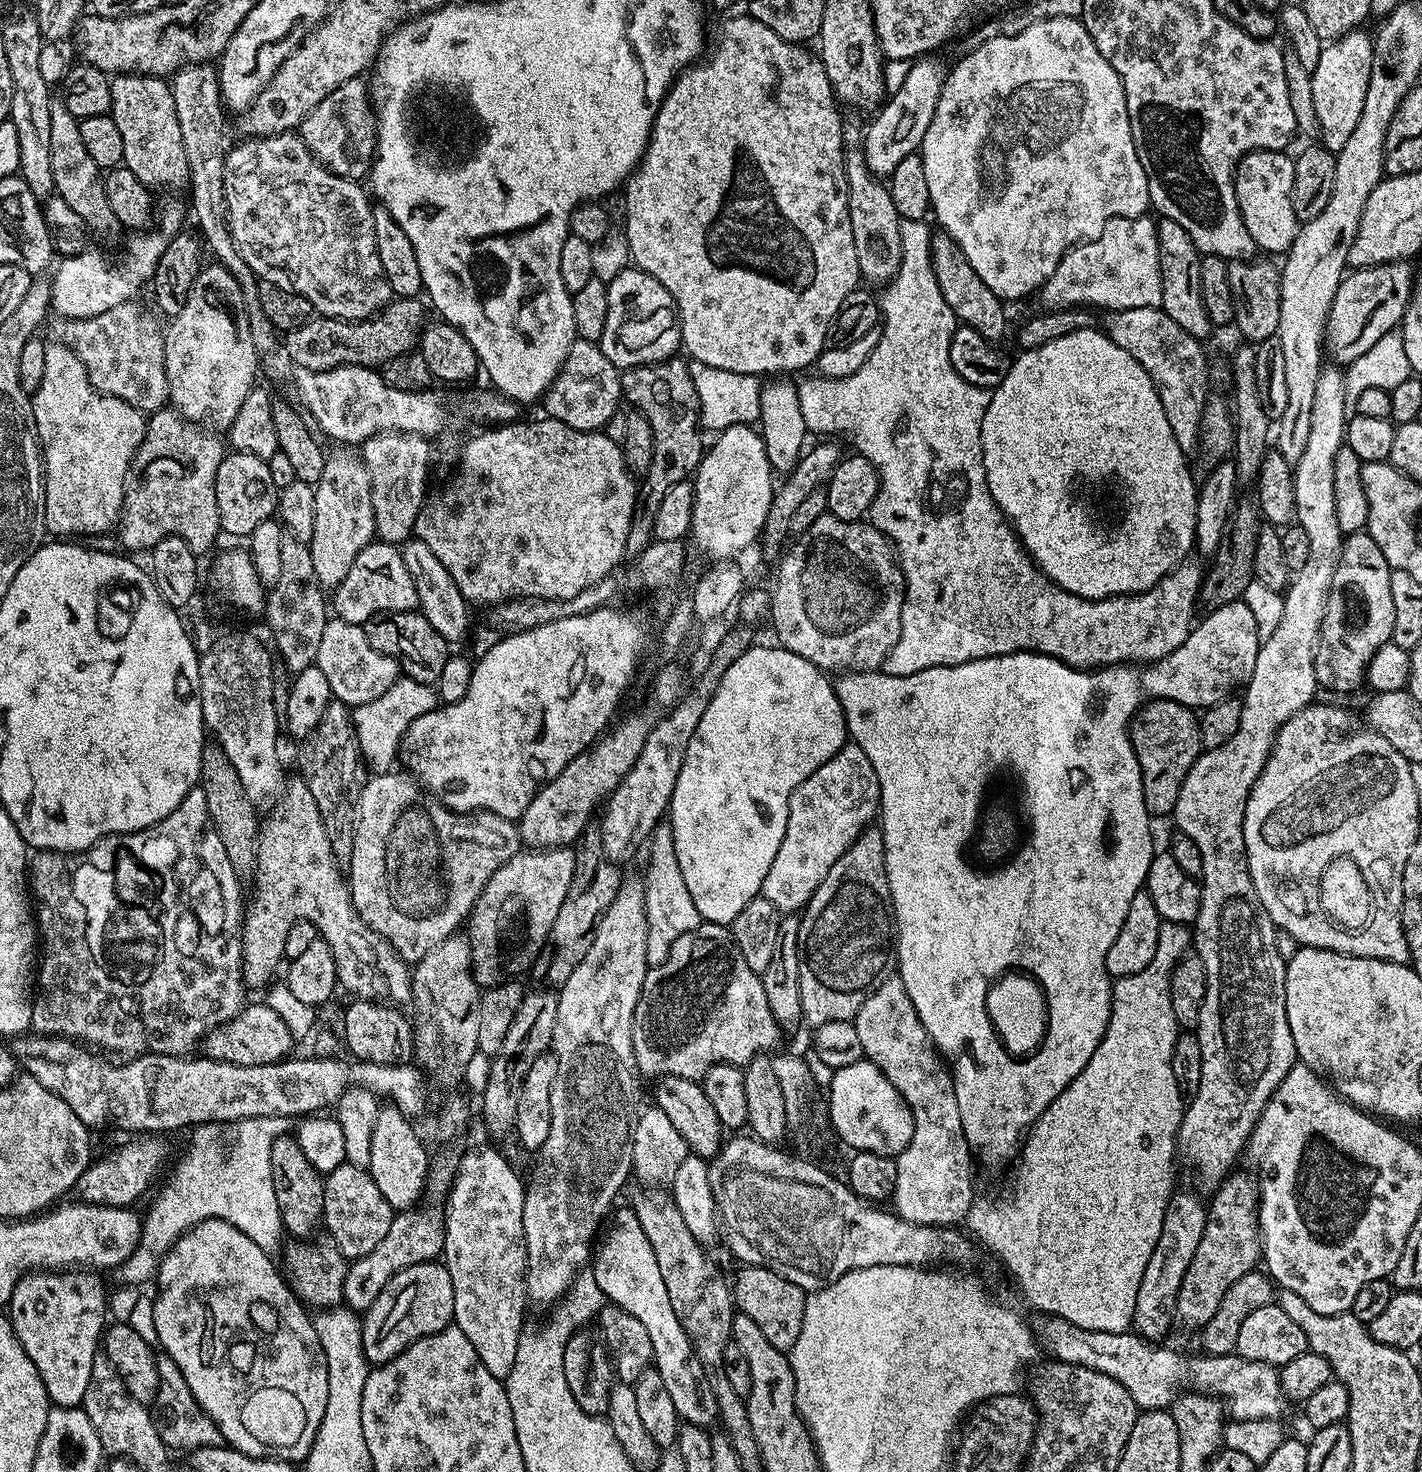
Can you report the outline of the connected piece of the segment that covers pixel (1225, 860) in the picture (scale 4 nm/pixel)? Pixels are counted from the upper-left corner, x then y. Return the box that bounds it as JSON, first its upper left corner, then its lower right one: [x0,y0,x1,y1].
[1174,366,1350,1194]

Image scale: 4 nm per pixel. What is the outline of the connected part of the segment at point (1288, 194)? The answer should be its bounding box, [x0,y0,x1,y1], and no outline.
[1236,150,1298,254]

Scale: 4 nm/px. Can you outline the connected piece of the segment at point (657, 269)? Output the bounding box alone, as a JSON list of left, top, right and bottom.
[622,14,862,378]

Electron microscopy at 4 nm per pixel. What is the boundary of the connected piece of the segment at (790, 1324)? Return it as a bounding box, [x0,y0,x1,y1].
[730,1266,806,1354]

